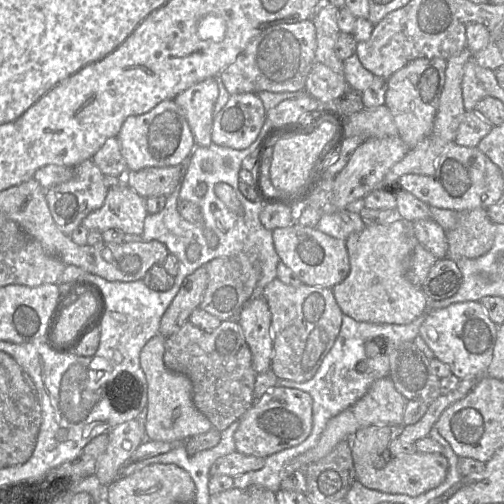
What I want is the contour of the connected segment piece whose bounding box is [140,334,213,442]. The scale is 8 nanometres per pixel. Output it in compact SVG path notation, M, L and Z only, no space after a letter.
M157 334L145 344L140 353L140 364L148 385L146 439L164 442L186 441L193 436L208 432L213 426L193 403L191 380L165 366L165 342L166 337Z

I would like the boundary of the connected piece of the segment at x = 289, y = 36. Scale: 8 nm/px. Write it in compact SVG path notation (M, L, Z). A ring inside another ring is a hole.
M312 20L278 24L254 37L236 60L219 75L230 95L305 90L311 68L316 61L316 29Z

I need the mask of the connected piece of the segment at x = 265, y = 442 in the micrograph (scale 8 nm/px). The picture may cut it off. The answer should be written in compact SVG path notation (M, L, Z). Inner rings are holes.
M283 386L269 388L264 395L239 419L239 427L234 434L236 451L244 455L266 458L274 453L294 447L308 438L313 427L313 399L299 389Z

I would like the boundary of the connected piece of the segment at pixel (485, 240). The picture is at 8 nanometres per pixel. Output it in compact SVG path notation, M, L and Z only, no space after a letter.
M484 208L458 213L460 216L457 226L446 232L447 257L456 261L485 255L492 248L497 224L490 220Z

